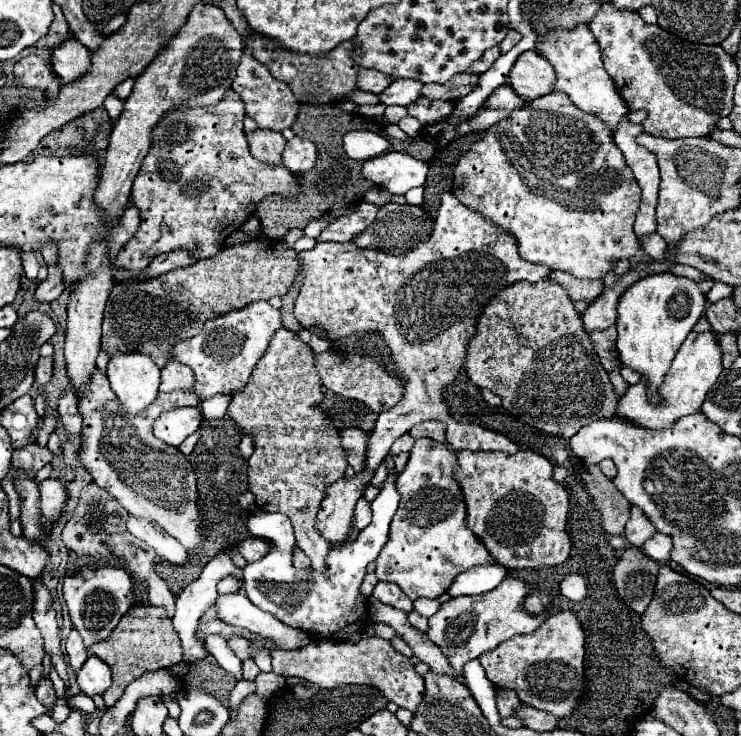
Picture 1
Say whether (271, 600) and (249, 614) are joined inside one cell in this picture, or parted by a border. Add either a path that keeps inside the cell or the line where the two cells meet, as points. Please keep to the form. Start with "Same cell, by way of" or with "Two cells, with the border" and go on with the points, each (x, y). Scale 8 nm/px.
Two cells, with the border (242, 590), (248, 596), (248, 599), (262, 611), (271, 613), (282, 623), (290, 627), (304, 630), (312, 635), (312, 639)

